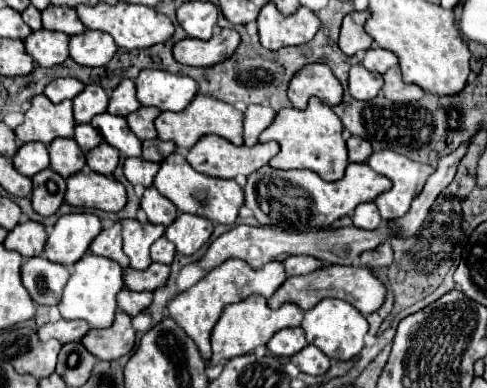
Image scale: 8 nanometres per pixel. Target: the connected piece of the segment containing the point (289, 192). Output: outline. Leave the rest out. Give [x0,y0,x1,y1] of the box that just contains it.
[244,164,392,232]

